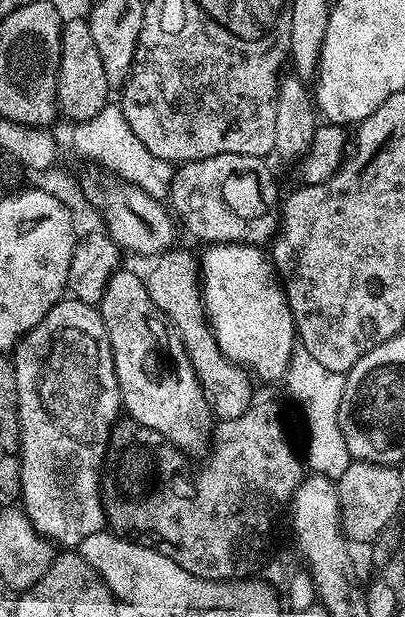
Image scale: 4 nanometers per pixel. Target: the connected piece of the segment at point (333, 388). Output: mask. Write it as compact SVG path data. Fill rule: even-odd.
M302 347L292 355L292 361L283 378L283 383L287 385L290 395L304 406L307 443L306 449L303 449L303 457L306 466L314 474L323 474L332 481L339 480L353 461L348 453L348 445L343 437L339 421L344 381L344 374L325 369Z

